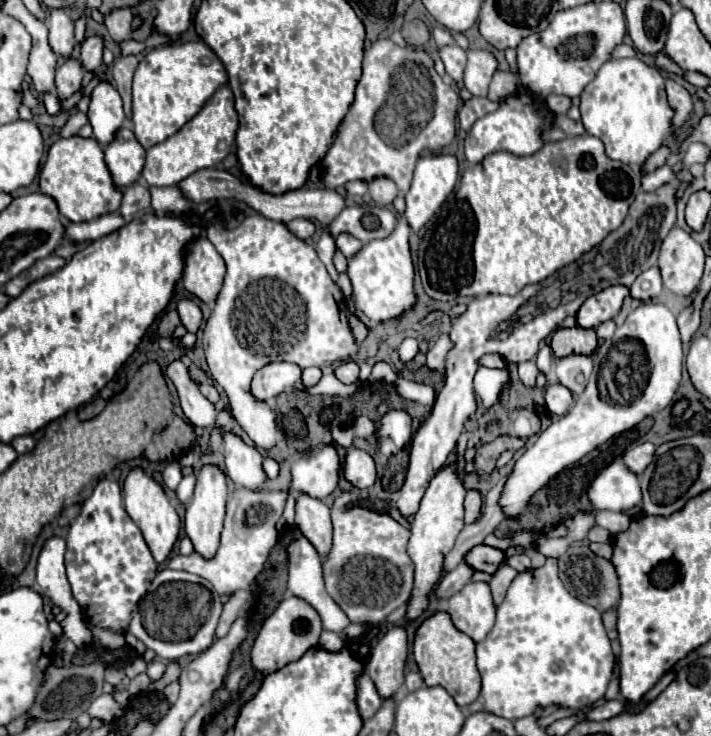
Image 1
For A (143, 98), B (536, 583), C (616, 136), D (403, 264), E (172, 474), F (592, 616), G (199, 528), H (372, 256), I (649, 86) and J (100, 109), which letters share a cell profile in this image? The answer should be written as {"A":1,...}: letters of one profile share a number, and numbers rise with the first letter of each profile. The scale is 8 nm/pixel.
{"A":1,"B":2,"C":3,"D":4,"E":5,"F":2,"G":6,"H":4,"I":3,"J":7}

